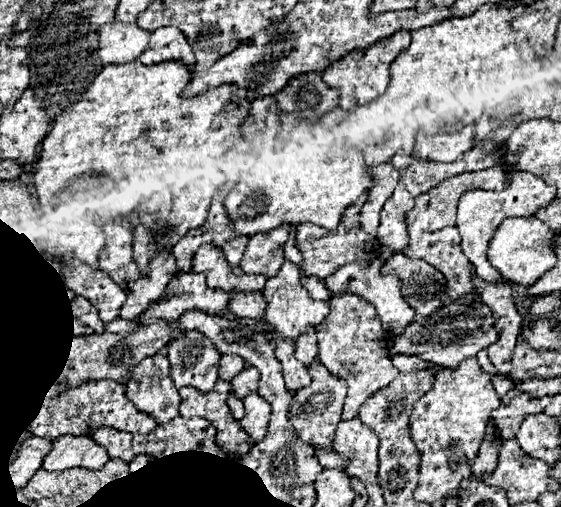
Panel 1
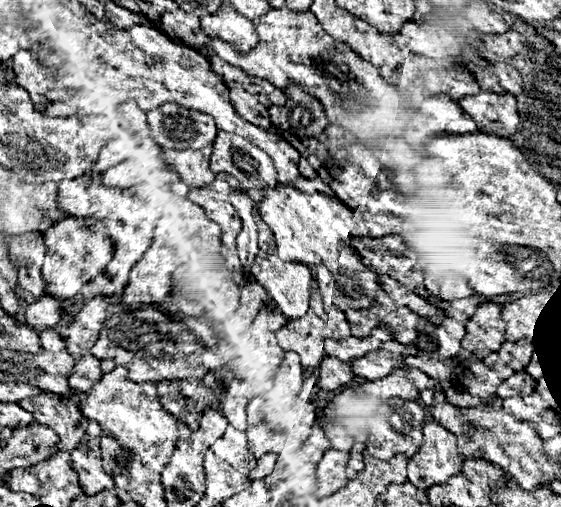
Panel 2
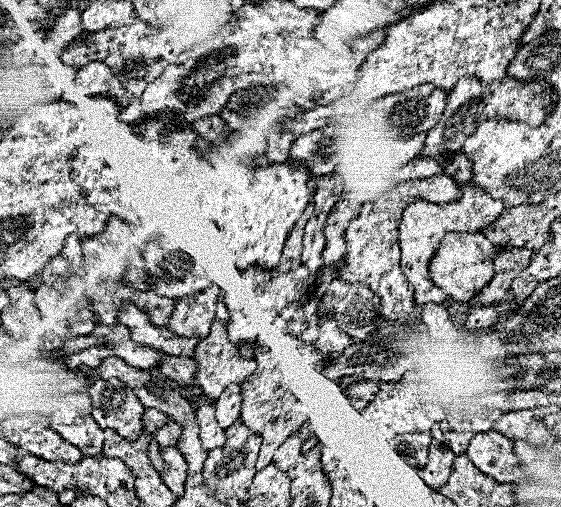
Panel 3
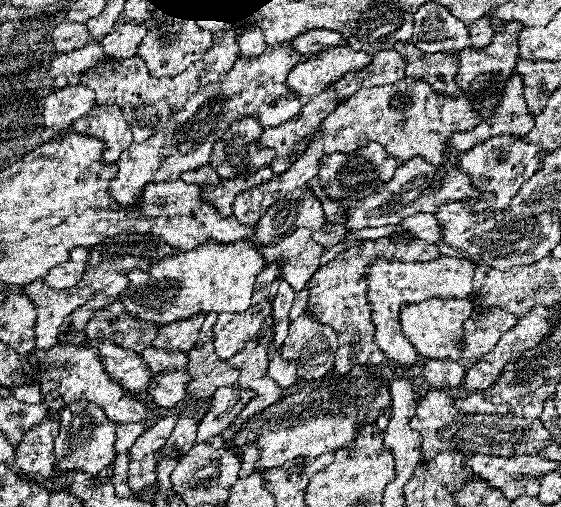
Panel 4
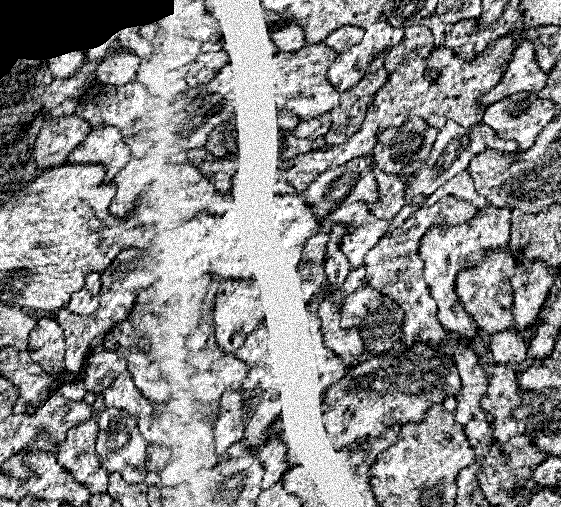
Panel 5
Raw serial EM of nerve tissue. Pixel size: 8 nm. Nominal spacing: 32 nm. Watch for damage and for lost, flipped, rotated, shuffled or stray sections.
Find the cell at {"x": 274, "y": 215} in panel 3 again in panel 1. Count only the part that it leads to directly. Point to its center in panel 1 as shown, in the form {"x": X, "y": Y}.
{"x": 300, "y": 185}

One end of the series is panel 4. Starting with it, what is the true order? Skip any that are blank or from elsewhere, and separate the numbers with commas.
4, 5, 2, 3, 1

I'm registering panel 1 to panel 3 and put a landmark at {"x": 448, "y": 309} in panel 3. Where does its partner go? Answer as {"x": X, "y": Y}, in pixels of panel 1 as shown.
{"x": 511, "y": 294}

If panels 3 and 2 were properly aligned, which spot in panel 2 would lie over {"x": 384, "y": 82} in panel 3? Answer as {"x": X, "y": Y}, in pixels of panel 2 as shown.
{"x": 205, "y": 101}

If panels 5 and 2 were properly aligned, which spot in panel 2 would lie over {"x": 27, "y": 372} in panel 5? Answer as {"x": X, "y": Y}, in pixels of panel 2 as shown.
{"x": 498, "y": 365}

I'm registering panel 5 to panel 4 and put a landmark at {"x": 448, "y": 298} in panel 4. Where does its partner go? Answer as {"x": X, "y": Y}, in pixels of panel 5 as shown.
{"x": 495, "y": 256}

